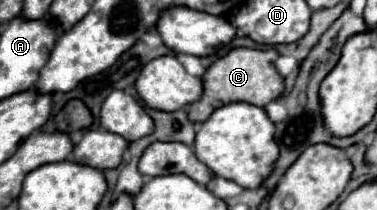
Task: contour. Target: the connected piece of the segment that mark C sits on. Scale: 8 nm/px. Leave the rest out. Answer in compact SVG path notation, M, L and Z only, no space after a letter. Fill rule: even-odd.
M231 48L223 58L217 58L201 76L203 94L197 102L189 104L187 116L191 122L205 122L211 112L229 102L249 102L255 106L265 106L277 98L281 98L285 90L285 80L275 68L279 52L275 48L255 50L255 48Z

